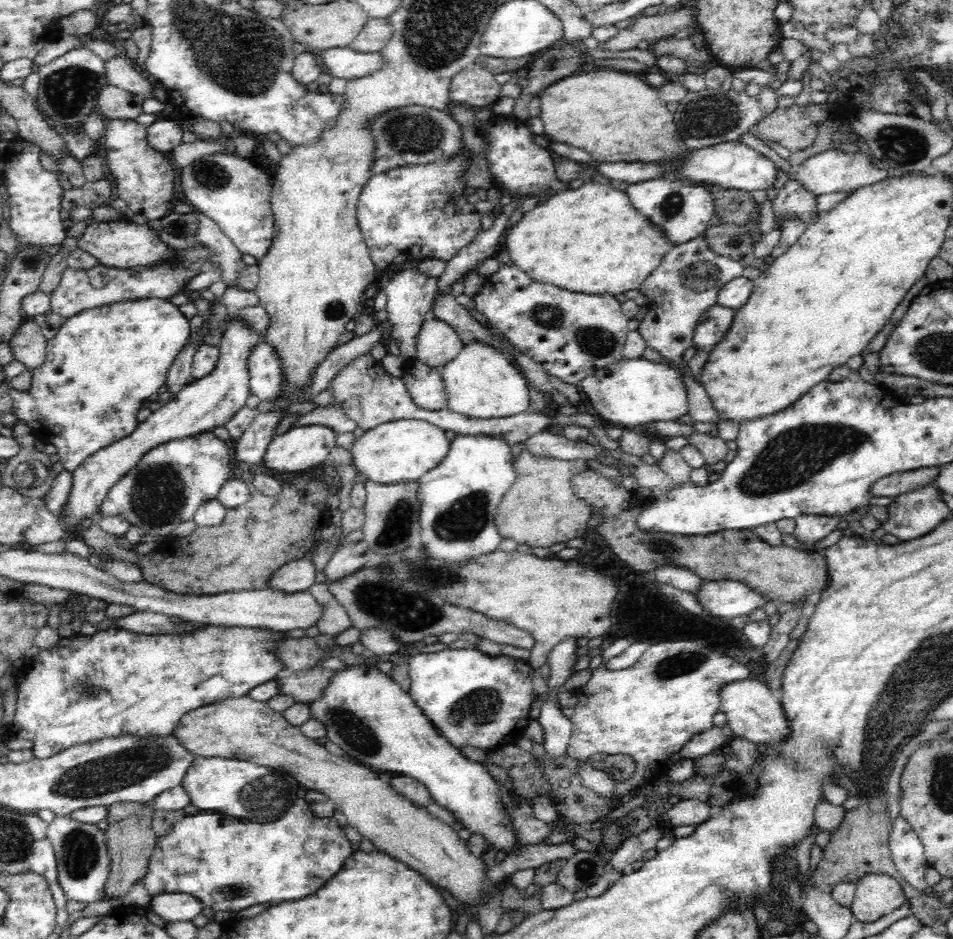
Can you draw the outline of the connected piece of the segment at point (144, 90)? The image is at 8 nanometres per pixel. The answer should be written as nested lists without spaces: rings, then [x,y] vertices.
[[[112,58],[106,64],[106,81],[108,85],[138,94],[144,99],[154,98],[154,91],[157,85],[149,82],[148,78],[140,74],[141,68],[134,65],[128,58]]]

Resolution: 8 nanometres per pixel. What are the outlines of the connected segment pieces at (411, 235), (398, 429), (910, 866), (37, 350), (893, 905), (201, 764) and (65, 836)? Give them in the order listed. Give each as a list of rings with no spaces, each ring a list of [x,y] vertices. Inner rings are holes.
[[[460,150],[457,154],[437,159],[436,162],[381,172],[368,180],[359,196],[357,221],[377,269],[386,268],[398,254],[406,253],[413,244],[420,246],[422,258],[448,262],[480,234],[483,230],[480,224],[481,213],[464,194],[464,189],[468,187],[464,183],[464,174],[468,172],[470,162],[472,159],[467,150]]]
[[[395,420],[385,422],[376,428],[365,431],[353,443],[350,452],[352,454],[352,466],[360,474],[364,474],[367,480],[380,483],[414,482],[427,472],[430,472],[448,454],[451,440],[446,437],[445,430],[436,425],[424,422],[424,420]]]
[[[902,815],[893,820],[888,844],[897,871],[908,881],[909,887],[919,891],[928,888],[924,873],[929,862],[922,841]]]
[[[26,321],[16,329],[9,340],[13,358],[24,364],[32,372],[43,365],[47,355],[47,339],[34,321]]]
[[[873,871],[855,883],[855,897],[850,907],[856,921],[876,922],[905,902],[904,888],[890,874]]]
[[[219,756],[196,757],[192,766],[186,771],[182,785],[190,796],[190,803],[199,811],[220,812],[232,818],[260,823],[277,820],[297,799],[297,796],[292,798],[290,794],[297,792],[300,794],[302,790],[302,785],[282,770]],[[284,788],[290,790],[284,792]]]
[[[69,815],[56,816],[47,828],[47,839],[55,850],[57,860],[57,880],[68,900],[76,902],[102,901],[106,882],[111,869],[110,850],[107,849],[105,831],[96,824],[76,822]]]

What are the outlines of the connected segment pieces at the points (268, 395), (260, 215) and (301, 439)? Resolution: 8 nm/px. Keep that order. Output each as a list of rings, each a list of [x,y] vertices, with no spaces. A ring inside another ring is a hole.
[[[264,342],[255,346],[247,360],[250,390],[261,400],[276,401],[283,392],[286,374],[283,374],[282,358],[274,346]]]
[[[222,153],[205,154],[180,172],[182,192],[186,203],[190,203],[197,212],[211,218],[240,249],[242,254],[251,254],[257,262],[268,252],[274,238],[275,222],[271,209],[272,176],[257,168],[250,159]]]
[[[305,425],[292,427],[287,432],[276,435],[270,441],[263,459],[264,466],[270,472],[298,473],[314,468],[320,462],[325,462],[330,450],[337,444],[336,432],[325,425]]]

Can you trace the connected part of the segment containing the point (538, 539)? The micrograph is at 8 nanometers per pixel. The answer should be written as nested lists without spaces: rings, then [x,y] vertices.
[[[530,450],[522,452],[513,460],[516,480],[510,490],[504,494],[496,512],[496,529],[502,539],[512,539],[514,542],[535,548],[549,548],[554,544],[568,542],[570,538],[587,536],[586,526],[591,518],[592,508],[580,500],[573,491],[571,479],[575,474],[584,472],[588,466],[581,460],[564,460],[548,458],[547,455],[532,454]]]

